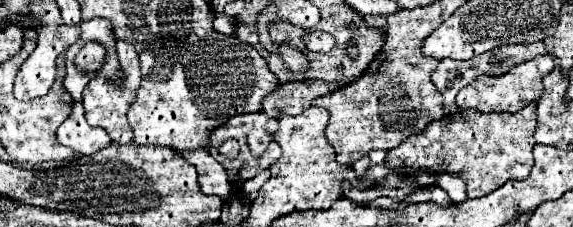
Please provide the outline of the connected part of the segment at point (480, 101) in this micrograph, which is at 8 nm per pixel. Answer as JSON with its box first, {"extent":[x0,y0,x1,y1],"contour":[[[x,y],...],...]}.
{"extent":[457,55,555,113],"contour":[[[543,55],[543,57],[535,57],[531,61],[523,61],[515,67],[509,69],[509,73],[505,75],[477,75],[467,87],[463,87],[457,93],[457,105],[459,109],[477,109],[481,113],[517,113],[523,107],[527,107],[529,103],[539,103],[543,97],[543,77],[553,71],[555,61],[551,55]]]}

